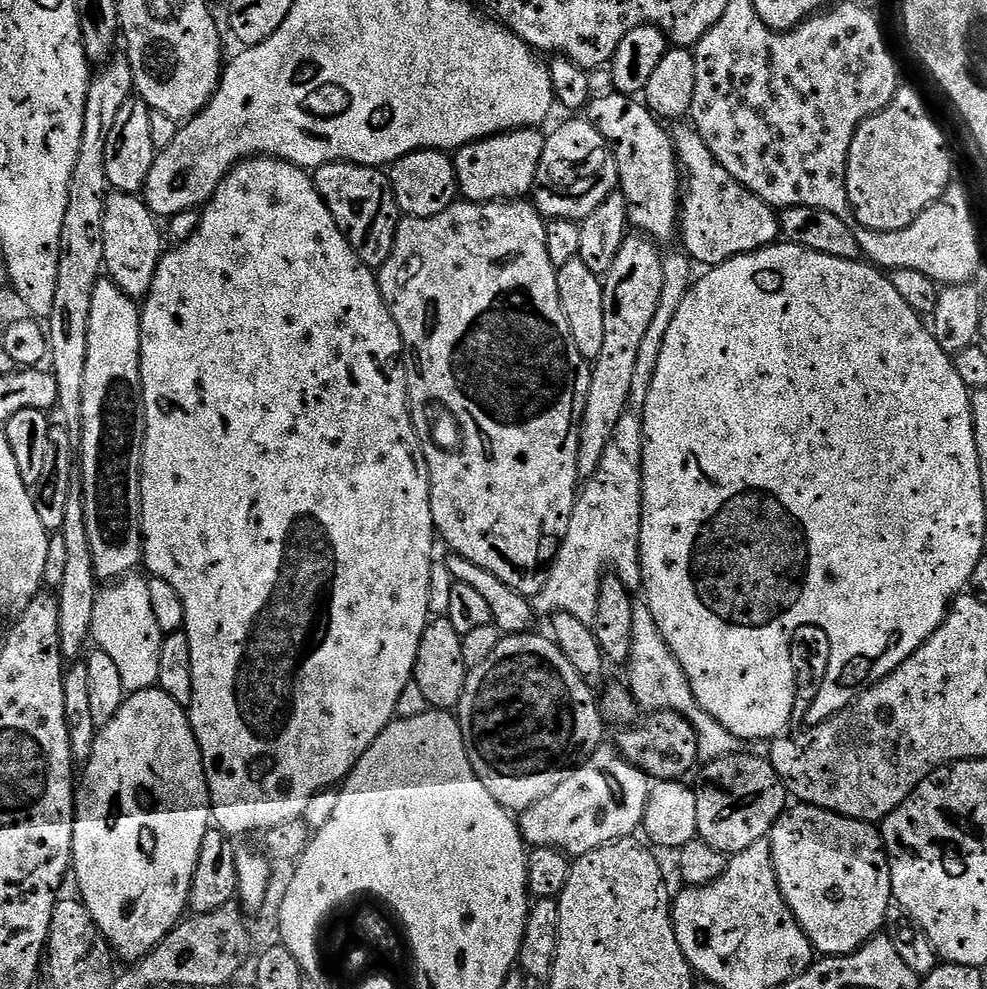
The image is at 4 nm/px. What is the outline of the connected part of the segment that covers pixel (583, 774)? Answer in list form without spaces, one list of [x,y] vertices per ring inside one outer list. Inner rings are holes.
[[[601,746],[582,767],[571,772],[566,782],[562,782],[562,786],[554,790],[554,794],[546,794],[546,798],[542,798],[525,812],[519,813],[520,833],[524,835],[525,845],[532,848],[558,848],[569,858],[585,856],[602,846],[615,844],[617,840],[635,837],[635,832],[641,831],[644,822],[649,793],[650,778],[642,769],[635,768],[620,753],[619,748]]]

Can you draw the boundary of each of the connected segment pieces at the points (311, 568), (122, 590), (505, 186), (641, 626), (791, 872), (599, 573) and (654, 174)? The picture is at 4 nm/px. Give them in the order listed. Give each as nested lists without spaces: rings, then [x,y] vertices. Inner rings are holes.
[[[253,156],[242,160],[228,177],[220,183],[218,190],[212,195],[203,209],[201,226],[190,239],[184,243],[177,243],[174,250],[165,251],[160,260],[160,266],[154,276],[154,282],[147,296],[142,300],[140,314],[140,373],[142,374],[141,390],[144,394],[145,408],[145,444],[142,458],[142,530],[144,531],[143,567],[149,568],[151,575],[168,582],[177,591],[185,608],[184,631],[190,642],[190,664],[192,666],[192,702],[190,705],[190,719],[196,740],[200,744],[200,753],[204,755],[204,773],[208,779],[208,796],[212,800],[212,818],[215,827],[221,832],[227,832],[233,838],[244,836],[247,832],[263,833],[269,828],[278,826],[282,822],[301,819],[310,806],[310,800],[325,788],[339,785],[348,779],[356,763],[366,754],[366,750],[384,729],[392,723],[396,716],[398,698],[402,698],[402,690],[413,683],[418,658],[418,646],[422,642],[422,634],[428,629],[430,613],[431,570],[434,563],[432,547],[438,544],[438,533],[434,526],[432,507],[430,506],[430,490],[432,481],[428,479],[428,456],[420,445],[420,436],[416,433],[416,424],[412,421],[413,409],[410,407],[408,394],[409,365],[406,363],[406,349],[404,336],[400,327],[394,322],[388,303],[380,292],[380,282],[377,273],[368,268],[356,257],[356,251],[348,245],[348,240],[340,232],[340,227],[334,222],[326,202],[316,189],[316,181],[305,169],[292,164],[288,160],[278,160],[275,156]],[[252,164],[256,168],[268,168],[268,185],[264,188],[264,208],[256,212],[256,224],[252,221],[252,199],[256,196],[256,184],[252,181]],[[257,228],[261,232],[255,252],[252,248],[244,248],[248,244],[248,235]]]
[[[129,574],[99,589],[94,606],[91,639],[118,665],[125,693],[141,692],[159,685],[158,664],[165,634],[154,618],[149,581],[140,574]]]
[[[518,128],[459,149],[454,156],[459,195],[473,204],[511,202],[527,197],[536,187],[538,166],[544,154],[546,136],[542,133],[534,128]]]
[[[634,603],[634,642],[632,643],[632,680],[630,687],[632,696],[641,709],[653,712],[677,712],[682,714],[694,726],[698,734],[698,750],[704,764],[712,764],[722,758],[731,756],[749,756],[750,758],[772,759],[772,746],[767,740],[743,740],[726,730],[722,722],[718,722],[702,708],[687,673],[670,646],[662,630],[658,628],[658,622],[654,622],[654,614],[649,610],[647,603]]]
[[[797,803],[795,807],[781,814],[770,833],[772,861],[782,898],[821,957],[856,952],[867,940],[881,935],[888,907],[894,902],[888,852],[884,849],[881,829],[875,823],[851,820],[849,816],[839,816],[812,804]]]
[[[626,414],[620,419],[614,438],[606,446],[598,470],[583,485],[579,493],[576,509],[570,518],[570,530],[560,542],[560,552],[552,561],[548,570],[548,581],[534,604],[547,614],[565,612],[574,614],[581,622],[595,625],[598,614],[598,596],[600,584],[606,573],[611,570],[621,580],[631,581],[637,571],[637,556],[640,550],[640,532],[644,518],[644,469],[642,467],[642,449],[644,447],[644,425],[639,415]]]
[[[615,90],[609,93],[588,101],[586,119],[596,125],[616,153],[620,170],[618,188],[628,199],[631,227],[637,233],[663,242],[677,235],[682,211],[682,169],[676,157],[676,145],[669,129],[643,99],[623,96]]]

